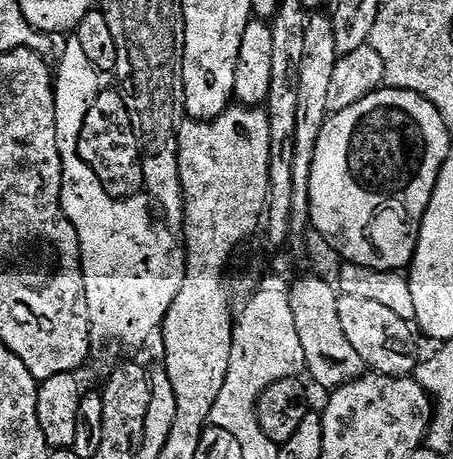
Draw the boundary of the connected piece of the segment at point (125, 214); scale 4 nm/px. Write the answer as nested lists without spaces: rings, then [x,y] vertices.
[[[78,38],[67,39],[70,40],[62,51],[58,67],[56,63],[54,81],[56,145],[62,162],[62,208],[68,221],[72,221],[82,246],[82,272],[86,274],[90,338],[95,344],[110,343],[115,339],[122,347],[142,347],[153,335],[155,338],[172,301],[176,301],[176,293],[186,272],[184,255],[181,250],[174,251],[174,239],[170,236],[173,234],[169,230],[158,231],[150,216],[152,207],[145,194],[139,193],[133,199],[113,199],[104,185],[100,185],[96,173],[80,157],[80,129],[84,129],[84,117],[88,117],[88,109],[92,109],[92,101],[96,101],[98,96],[100,72],[92,65],[92,61],[88,61]]]

